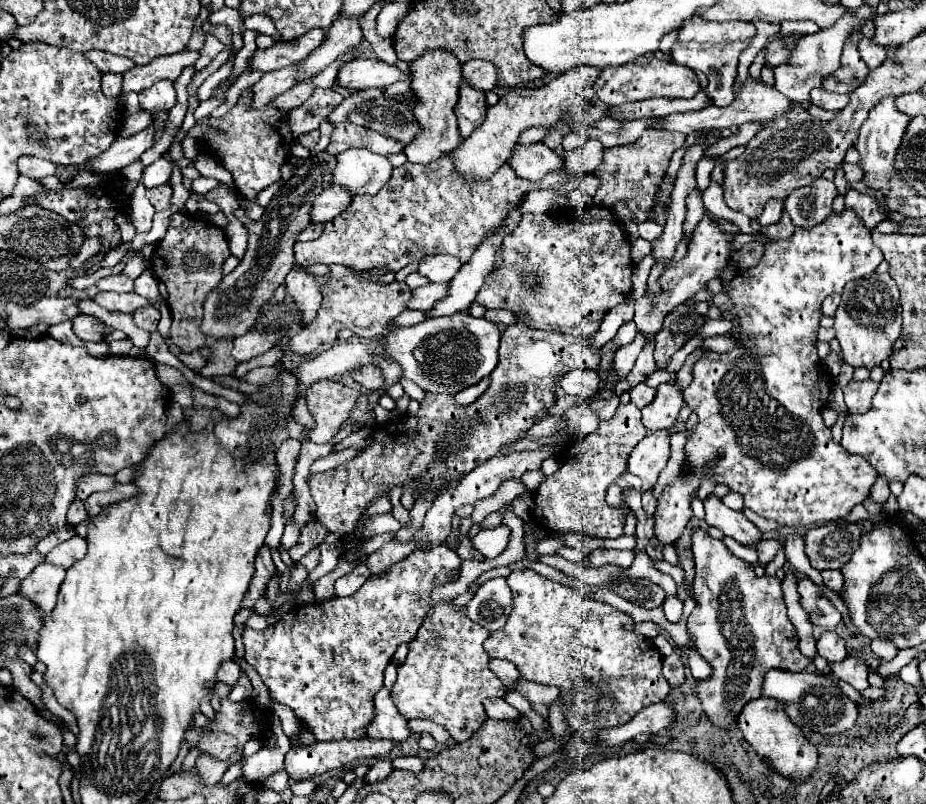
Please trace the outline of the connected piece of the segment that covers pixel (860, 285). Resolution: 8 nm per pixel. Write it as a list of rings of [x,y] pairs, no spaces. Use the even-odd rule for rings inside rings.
[[[874,274],[872,278],[852,280],[850,284],[846,284],[834,320],[836,340],[842,346],[846,364],[866,370],[880,366],[892,354],[902,326],[902,306],[894,280],[888,274]]]

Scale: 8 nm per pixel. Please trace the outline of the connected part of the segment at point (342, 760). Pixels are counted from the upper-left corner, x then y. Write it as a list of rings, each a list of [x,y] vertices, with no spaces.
[[[372,738],[342,740],[342,742],[314,742],[310,746],[290,748],[290,752],[286,754],[286,772],[290,776],[294,776],[294,780],[304,780],[304,778],[312,778],[316,774],[326,774],[330,770],[352,766],[354,762],[388,756],[392,752],[392,748],[394,748],[392,740],[372,740]]]

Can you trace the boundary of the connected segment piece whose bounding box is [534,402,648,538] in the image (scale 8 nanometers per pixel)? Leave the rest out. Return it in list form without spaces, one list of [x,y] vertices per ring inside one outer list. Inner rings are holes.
[[[632,402],[620,404],[616,414],[610,420],[600,422],[594,434],[584,436],[576,446],[566,450],[562,466],[542,482],[538,492],[534,492],[534,522],[554,534],[580,532],[604,538],[622,536],[624,516],[610,508],[604,496],[608,486],[624,474],[630,452],[646,434],[648,432],[640,422],[638,406]]]

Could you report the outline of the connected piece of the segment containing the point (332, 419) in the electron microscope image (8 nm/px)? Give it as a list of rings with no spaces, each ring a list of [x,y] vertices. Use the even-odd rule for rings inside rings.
[[[318,380],[306,392],[308,410],[316,422],[310,440],[316,444],[326,444],[340,430],[340,424],[348,418],[350,410],[356,406],[358,390],[342,386],[334,380]]]

